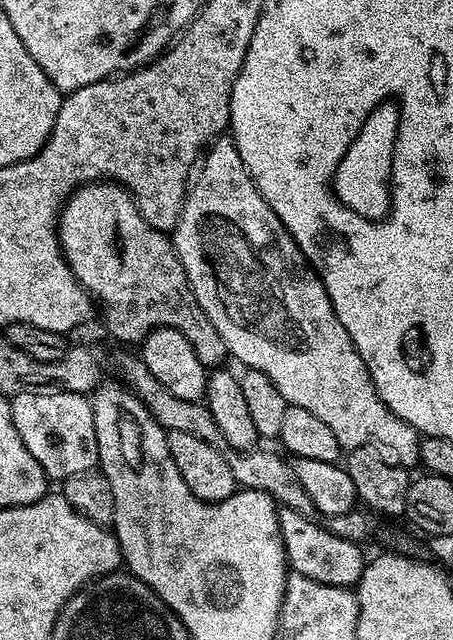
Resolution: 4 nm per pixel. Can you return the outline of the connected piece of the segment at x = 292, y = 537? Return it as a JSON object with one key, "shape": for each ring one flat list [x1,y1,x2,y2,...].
{"shape":[[288,506,279,511,281,536,285,540,285,552,290,569,301,576,309,576,309,580,317,580,330,586,354,587,358,583,365,565,365,557,360,543,350,542,337,536,326,525,315,523,314,517,297,512]]}

